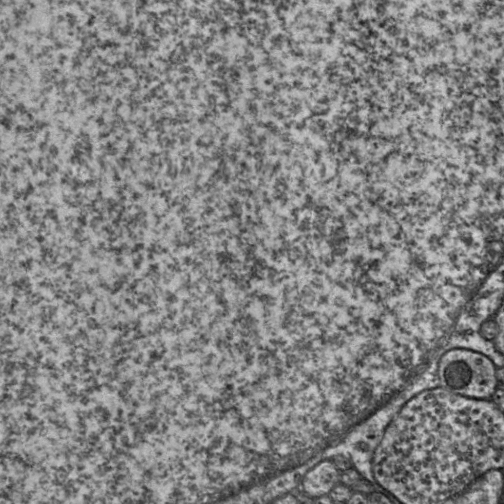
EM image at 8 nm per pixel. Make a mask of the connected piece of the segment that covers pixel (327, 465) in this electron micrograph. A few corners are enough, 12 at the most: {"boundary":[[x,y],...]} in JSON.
{"boundary":[[332,460],[303,477],[301,492],[312,499],[328,495],[340,482]]}

